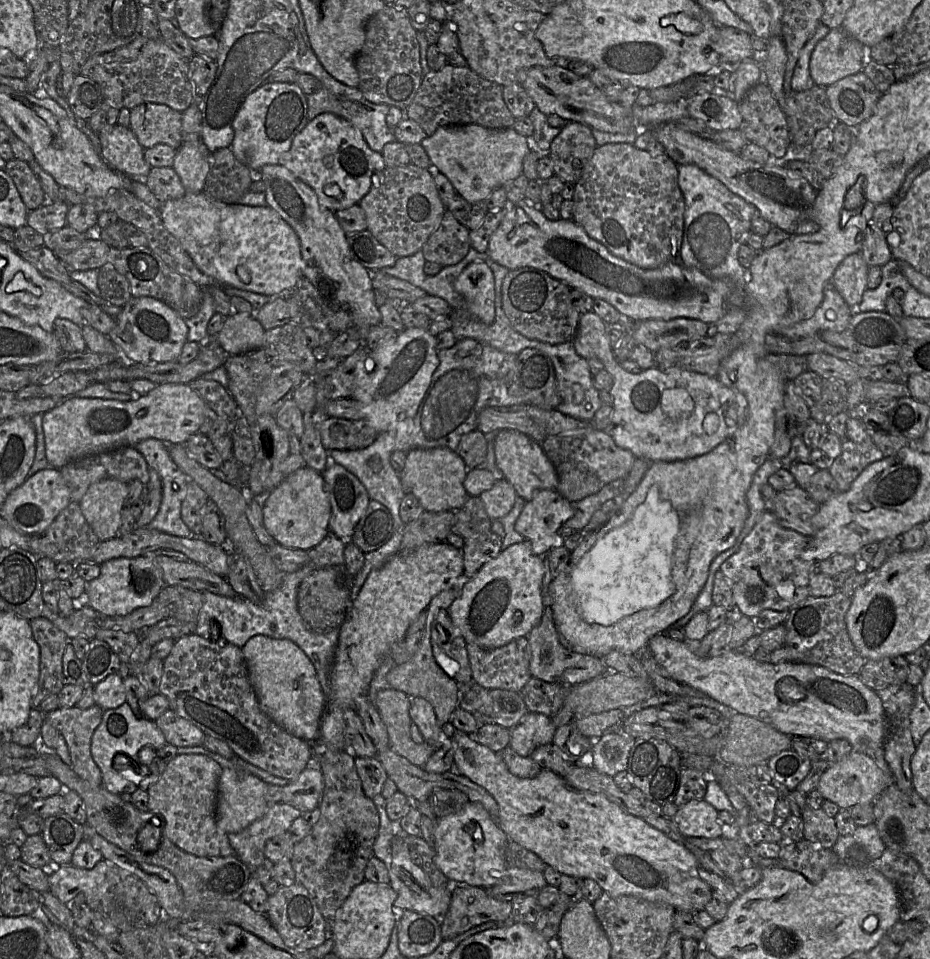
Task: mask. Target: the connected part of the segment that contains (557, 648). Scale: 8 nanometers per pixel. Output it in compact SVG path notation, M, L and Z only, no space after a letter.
M546 607L540 623L528 634L531 649L530 673L546 682L574 686L604 675L608 669L602 658L577 653L560 643L560 634L553 620L552 607Z

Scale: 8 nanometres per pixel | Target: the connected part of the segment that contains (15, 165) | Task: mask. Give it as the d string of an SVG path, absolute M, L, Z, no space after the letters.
M14 158L6 162L5 172L13 180L22 201L29 211L41 207L46 202L46 194L28 163Z

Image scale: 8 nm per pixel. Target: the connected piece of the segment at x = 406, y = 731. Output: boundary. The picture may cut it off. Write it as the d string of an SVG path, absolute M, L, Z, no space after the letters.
M387 687L378 692L374 706L386 727L389 748L410 763L422 767L434 752L434 746L423 742L415 743L411 738L410 697Z

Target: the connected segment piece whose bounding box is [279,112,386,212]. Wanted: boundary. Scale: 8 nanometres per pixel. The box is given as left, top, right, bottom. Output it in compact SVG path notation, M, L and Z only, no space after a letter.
M330 112L317 115L305 125L293 138L290 149L280 156L279 164L307 183L316 192L320 204L333 212L359 204L371 188L373 173L386 168L382 154L368 146L361 132L347 120Z

